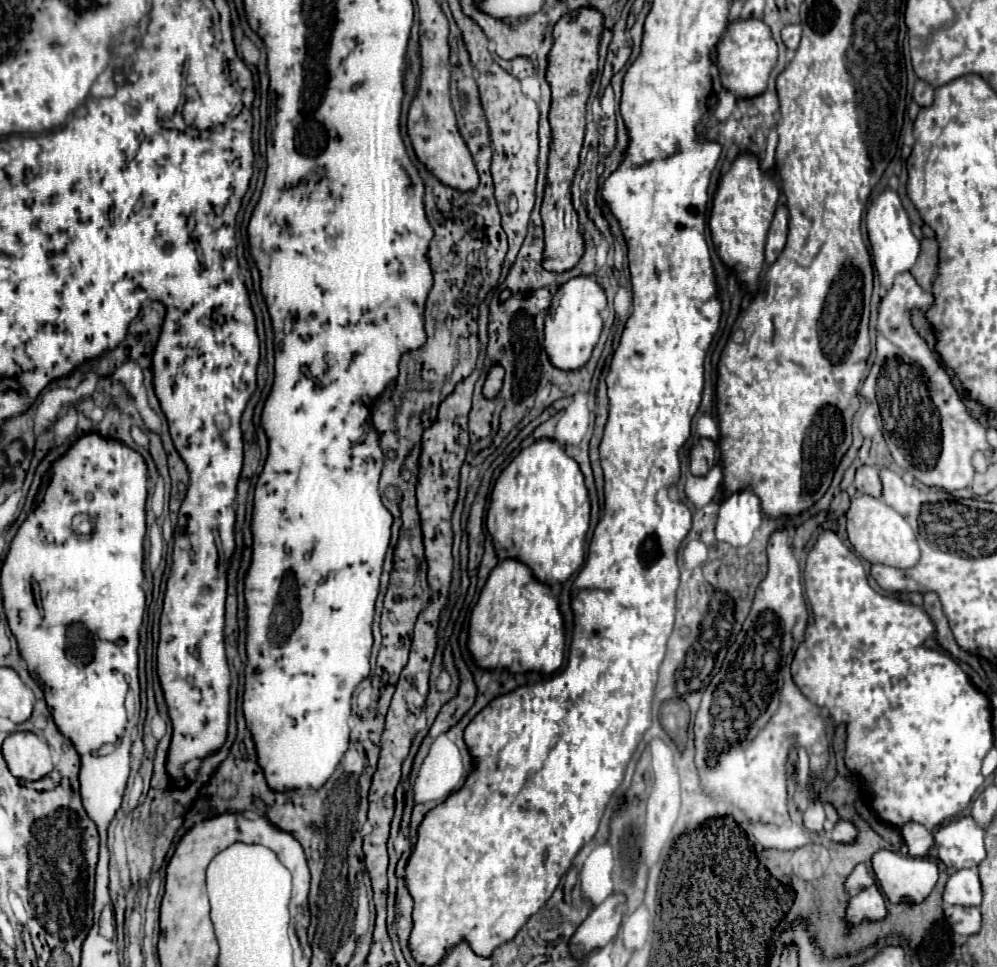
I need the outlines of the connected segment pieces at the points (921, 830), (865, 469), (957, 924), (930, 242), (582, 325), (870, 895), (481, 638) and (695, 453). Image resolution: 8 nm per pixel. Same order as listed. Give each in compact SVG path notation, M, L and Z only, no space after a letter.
M906 822L906 824L900 828L900 832L902 832L902 838L904 838L906 846L908 846L910 856L916 856L916 858L926 856L926 852L934 846L932 832L926 830L926 828L924 828L922 824L918 824L918 822Z
M860 466L856 470L856 482L854 484L856 484L856 490L862 494L868 494L872 498L882 496L882 482L880 482L876 466Z
M944 906L944 918L956 934L976 934L980 930L980 910L966 906Z
M922 238L920 240L920 260L916 260L910 274L916 278L916 282L926 292L930 292L930 288L932 288L932 280L936 276L936 266L938 266L938 244L934 238Z
M578 276L576 280L570 280L558 288L546 312L546 330L544 330L546 332L544 350L554 368L570 372L582 368L590 360L590 354L602 332L600 318L602 308L606 308L606 294L598 286L594 276Z
M872 884L870 888L860 890L856 896L850 896L848 906L846 906L846 918L844 918L844 926L850 930L858 924L862 924L864 920L876 922L886 918L888 910L886 910L886 896L882 894L882 890Z
M500 560L470 614L468 650L482 670L504 668L512 674L552 674L564 656L564 620L550 586L534 580L520 560Z
M700 438L690 450L690 472L694 476L704 476L716 462L716 444L710 438Z

